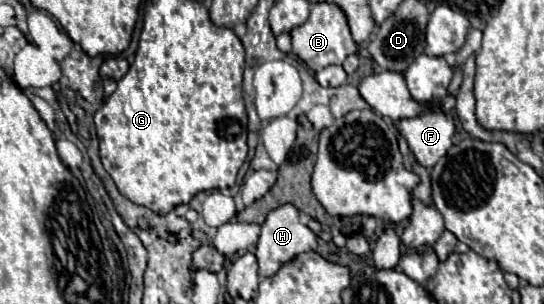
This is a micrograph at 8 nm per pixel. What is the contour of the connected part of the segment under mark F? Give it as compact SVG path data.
M428 107L418 117L400 119L400 131L406 137L418 163L432 169L432 165L436 165L436 161L452 147L456 123L450 113L434 111L434 107Z

